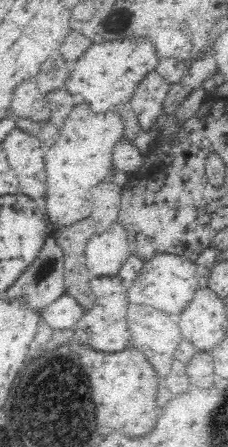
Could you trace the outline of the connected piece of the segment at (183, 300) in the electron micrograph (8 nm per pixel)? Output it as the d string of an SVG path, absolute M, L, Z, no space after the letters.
M161 254L148 260L146 267L156 267L156 291L128 291L130 303L142 305L162 305L156 309L172 309L166 313L180 313L192 302L194 293L198 290L197 266L192 260L173 254Z

